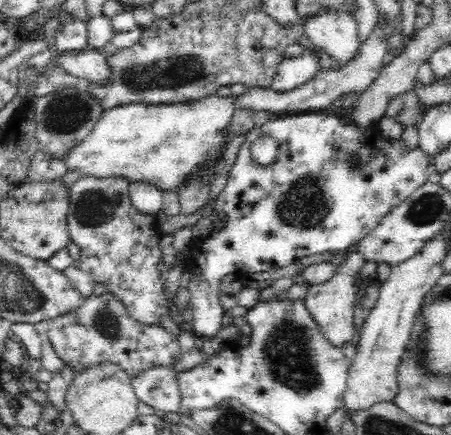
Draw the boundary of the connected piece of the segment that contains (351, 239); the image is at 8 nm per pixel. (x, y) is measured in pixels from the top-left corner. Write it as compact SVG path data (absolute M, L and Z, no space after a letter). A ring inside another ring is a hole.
M306 112L305 114L294 114L294 115L281 115L280 118L269 121L261 127L254 127L244 139L244 142L239 147L237 158L229 172L227 178L227 184L223 191L219 193L217 204L215 205L216 213L224 211L226 213L226 225L222 228L222 231L214 231L208 236L208 239L196 247L198 249L198 255L194 255L194 247L190 251L190 259L192 261L185 260L185 270L192 275L188 285L186 285L186 291L190 293L188 295L190 305L190 313L192 313L192 331L191 333L195 337L201 339L212 339L222 329L222 317L225 315L224 308L221 307L220 303L220 284L222 279L226 275L232 275L237 279L254 275L254 273L264 273L271 269L282 269L282 267L288 267L293 263L296 263L299 259L304 257L310 257L310 255L322 255L322 253L338 253L346 250L348 247L356 244L360 241L360 238L364 237L369 230L376 227L376 221L394 205L394 203L400 201L404 197L408 197L414 189L418 189L421 185L428 182L428 175L430 171L426 165L426 153L423 152L419 147L409 152L404 152L400 148L400 140L389 141L387 138L382 136L378 127L370 129L357 129L352 125L344 125L339 120L338 116L334 115L322 115L320 113ZM260 136L274 136L280 142L280 153L276 163L269 165L268 167L262 167L256 164L251 157L252 143L256 141L256 138Z

